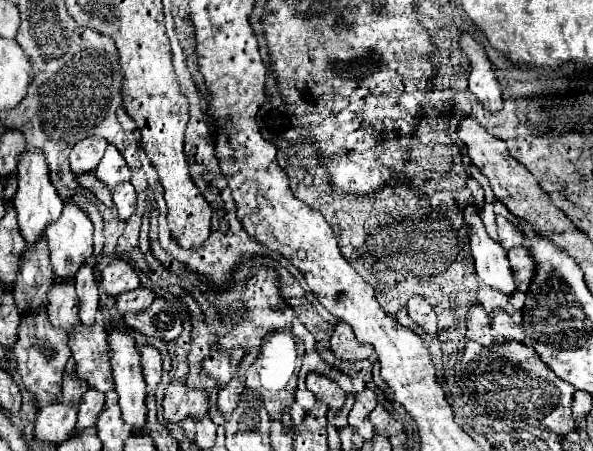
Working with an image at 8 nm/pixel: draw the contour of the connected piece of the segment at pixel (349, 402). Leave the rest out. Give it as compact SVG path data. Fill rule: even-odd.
M348 394L346 396L346 404L340 408L340 410L328 410L328 422L336 428L344 428L348 422L346 422L346 416L350 412L350 408L354 406L354 394Z

